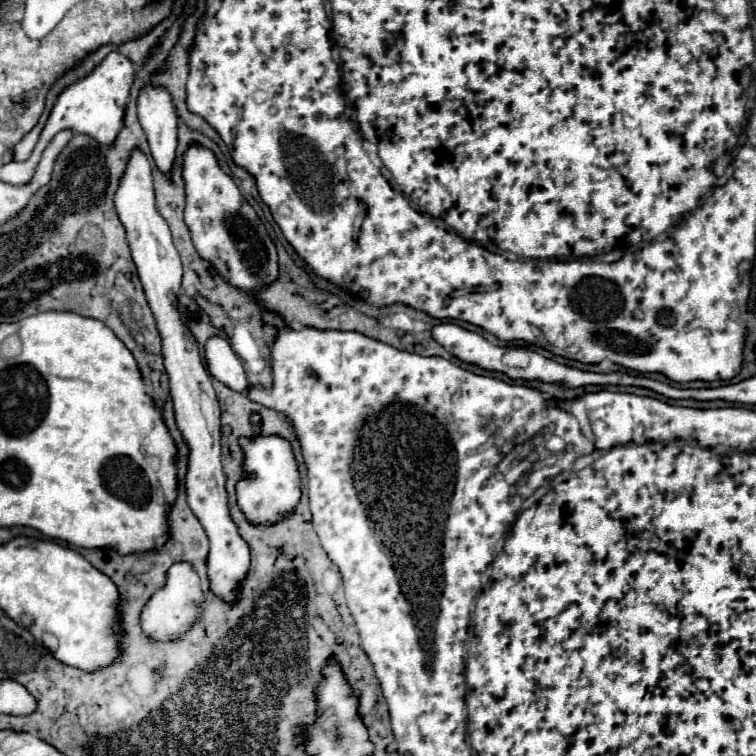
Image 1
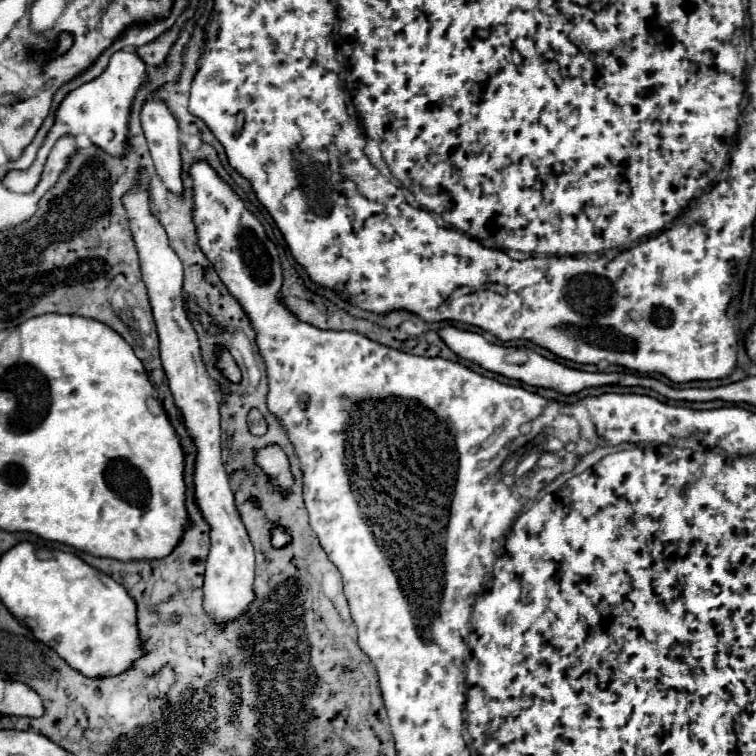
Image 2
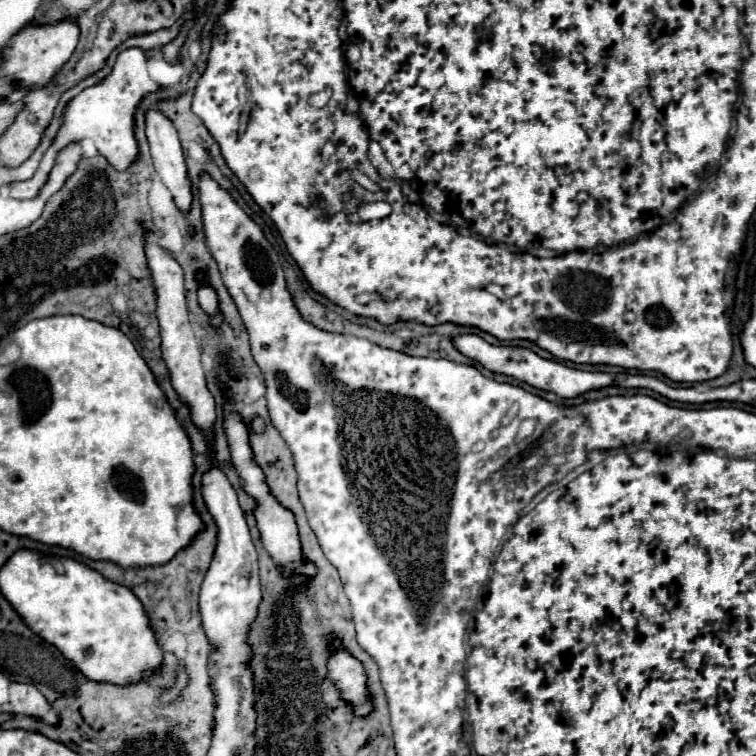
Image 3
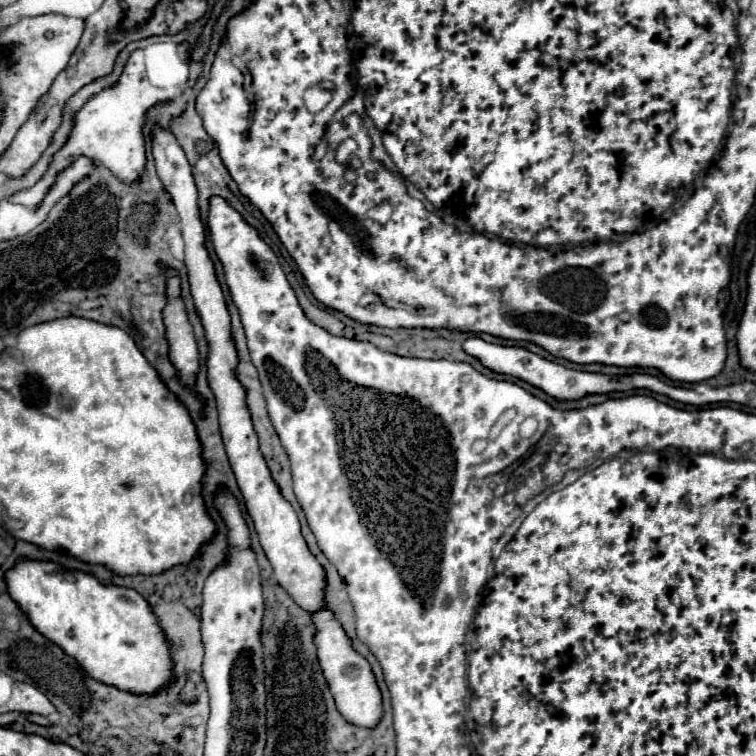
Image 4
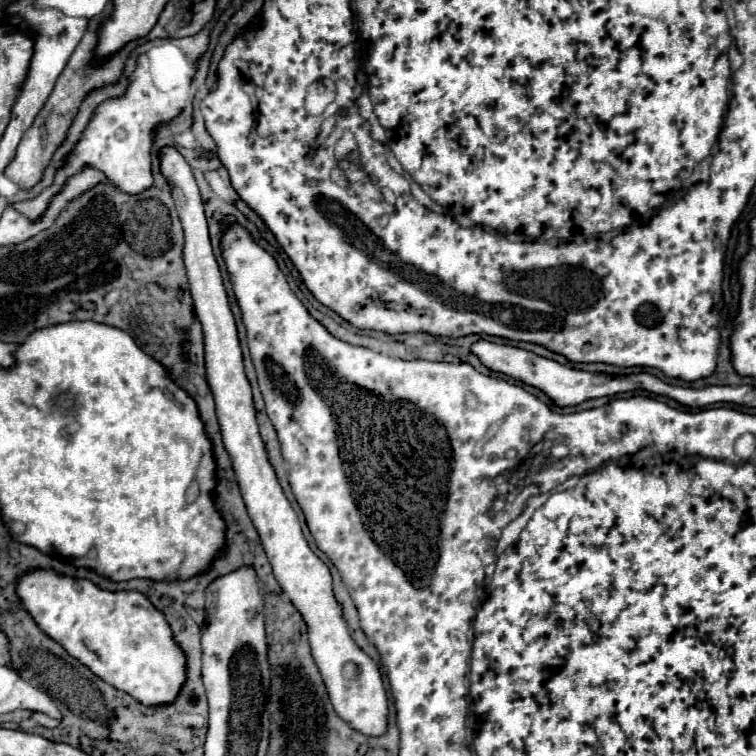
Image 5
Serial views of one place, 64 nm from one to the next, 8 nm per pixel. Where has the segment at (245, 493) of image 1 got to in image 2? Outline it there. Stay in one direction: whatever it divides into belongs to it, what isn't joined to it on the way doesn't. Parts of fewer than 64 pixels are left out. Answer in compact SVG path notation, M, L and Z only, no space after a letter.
M270 444L270 446L256 450L254 462L268 476L268 482L270 482L274 492L288 494L288 490L294 484L294 476L290 472L290 462L288 462L288 456L282 450L282 446Z

